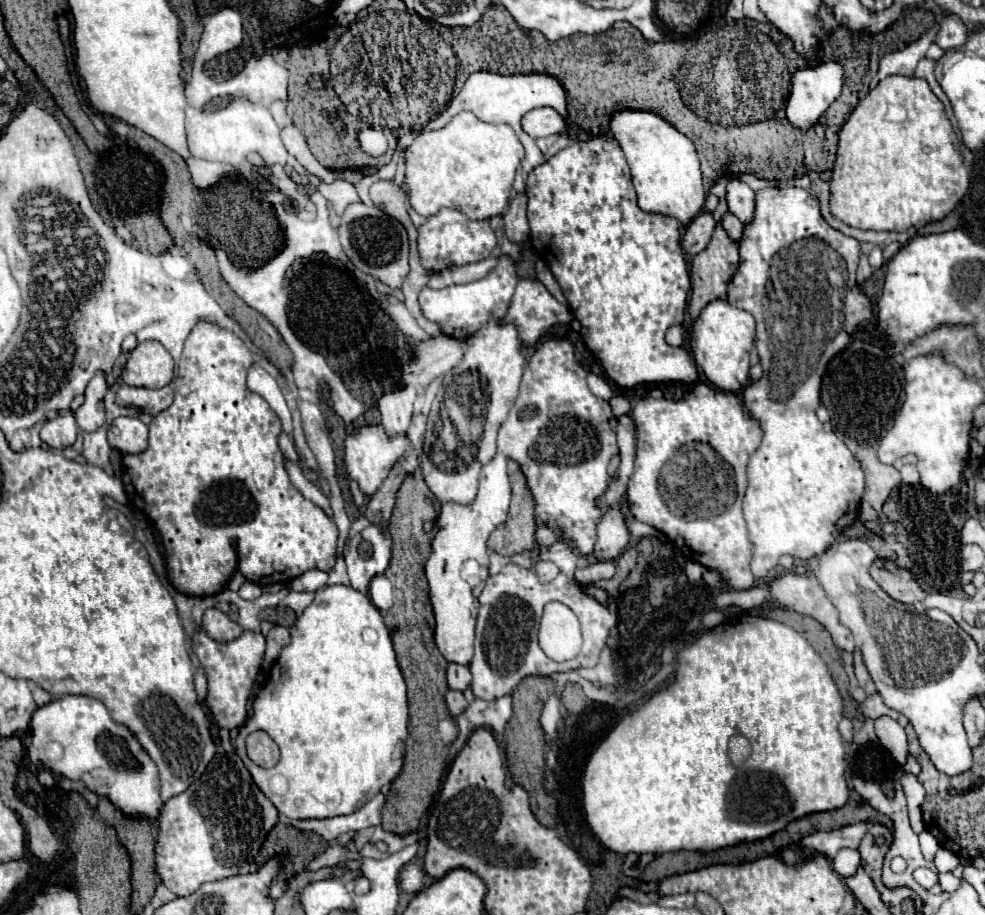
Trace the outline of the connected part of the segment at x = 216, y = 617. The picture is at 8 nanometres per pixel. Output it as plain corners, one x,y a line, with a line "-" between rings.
208,608
202,618
202,628
216,642
230,642
242,634
242,626
232,622
224,612
216,608

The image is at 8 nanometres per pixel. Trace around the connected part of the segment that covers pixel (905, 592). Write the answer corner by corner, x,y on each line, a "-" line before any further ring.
878,558
870,566
870,576
876,580
876,584
894,600
904,604
916,604
922,602
926,592
918,586
914,574
906,568
896,566
892,560

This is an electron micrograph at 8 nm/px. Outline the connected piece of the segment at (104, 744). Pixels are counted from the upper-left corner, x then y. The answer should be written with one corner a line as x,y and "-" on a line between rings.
90,696
56,698
34,712
30,728
32,744
28,756
34,764
38,760
58,776
80,780
86,790
106,796
126,816
156,822
164,804
160,798
158,768
138,738
124,724
114,722
100,700

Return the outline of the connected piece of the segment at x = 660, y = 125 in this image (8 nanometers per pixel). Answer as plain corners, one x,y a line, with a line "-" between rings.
640,110
616,112
612,116
610,130
626,154
632,172
632,184
638,194
638,206
648,214
664,214
676,218
682,226
688,226
702,212
706,202
700,160
692,140
680,134
658,114

